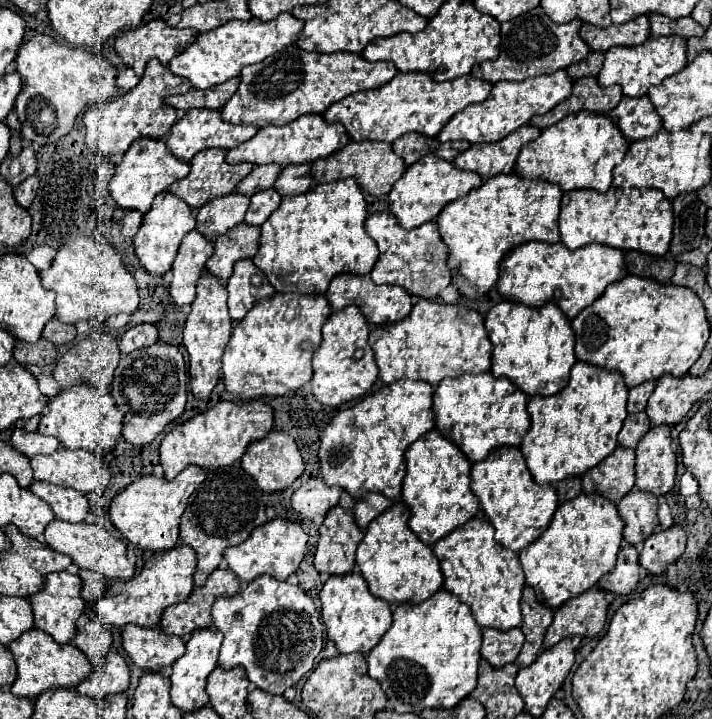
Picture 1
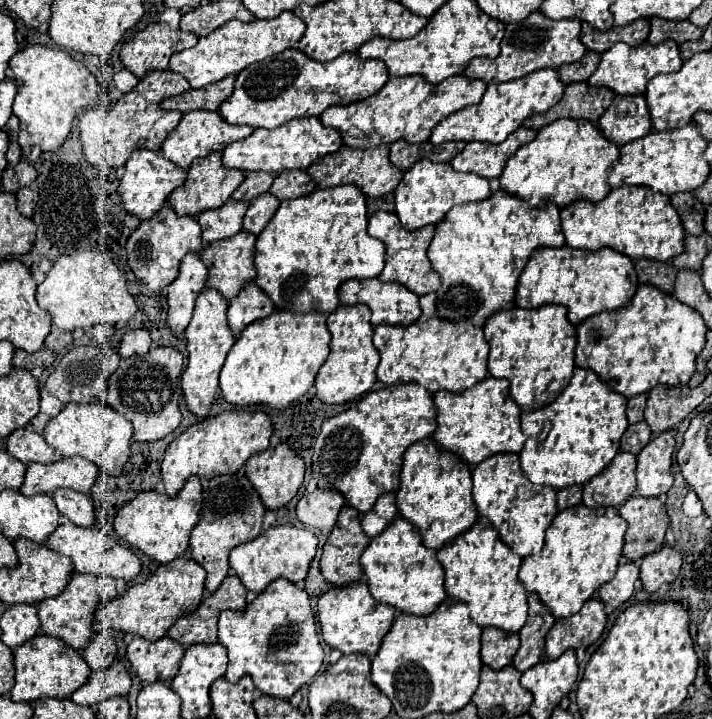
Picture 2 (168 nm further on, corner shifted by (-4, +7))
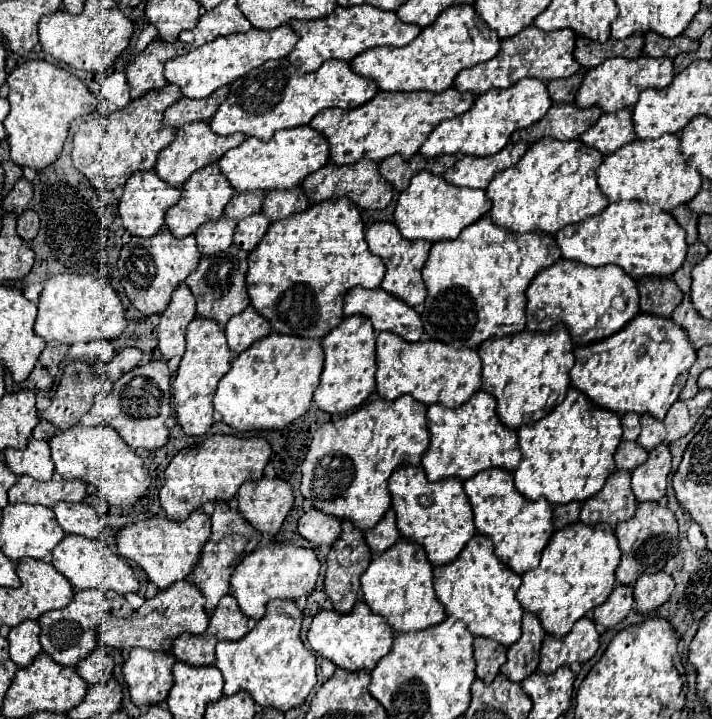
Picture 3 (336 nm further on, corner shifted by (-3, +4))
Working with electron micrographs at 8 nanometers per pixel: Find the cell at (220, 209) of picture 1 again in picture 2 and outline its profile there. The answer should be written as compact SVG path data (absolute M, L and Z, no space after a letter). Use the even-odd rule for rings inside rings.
M229 198L221 208L201 212L197 220L203 228L203 244L235 236L243 226L245 210L247 210L247 202Z

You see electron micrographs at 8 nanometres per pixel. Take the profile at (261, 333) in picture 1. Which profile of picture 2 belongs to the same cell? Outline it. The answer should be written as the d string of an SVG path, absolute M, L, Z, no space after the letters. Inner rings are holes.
M275 310L273 316L249 324L229 350L219 380L223 398L237 406L269 404L271 408L287 408L313 386L321 364L327 360L329 342L327 314Z

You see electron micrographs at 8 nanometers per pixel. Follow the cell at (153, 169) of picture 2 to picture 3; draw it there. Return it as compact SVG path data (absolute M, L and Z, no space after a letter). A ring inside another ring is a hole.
M138 171L124 185L124 195L118 205L124 229L134 237L144 237L144 239L156 235L156 231L160 231L160 227L164 225L166 211L172 205L176 205L178 199L180 199L180 189L164 183L154 171Z

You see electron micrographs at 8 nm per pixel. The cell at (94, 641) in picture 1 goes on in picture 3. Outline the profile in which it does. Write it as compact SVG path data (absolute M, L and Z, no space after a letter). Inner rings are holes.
M96 649L84 661L78 663L76 673L86 681L88 687L92 687L96 683L106 683L112 677L112 669L114 669L112 657L104 649Z

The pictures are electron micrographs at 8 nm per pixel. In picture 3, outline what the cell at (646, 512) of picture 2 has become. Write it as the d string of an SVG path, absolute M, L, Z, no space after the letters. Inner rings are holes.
M638 503L636 515L616 527L618 545L622 551L622 561L616 569L616 579L620 585L632 585L642 573L662 571L666 561L678 553L678 523L668 507L658 503Z

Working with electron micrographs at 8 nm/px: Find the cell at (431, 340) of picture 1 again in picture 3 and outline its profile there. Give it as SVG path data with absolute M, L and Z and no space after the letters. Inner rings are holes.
M380 333L376 339L376 389L382 399L394 401L400 395L412 395L424 405L446 405L450 409L464 405L476 391L480 391L480 357L474 349L460 347L458 343L446 345L436 341L408 343L394 333Z

